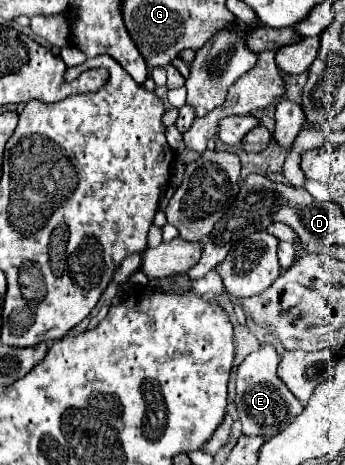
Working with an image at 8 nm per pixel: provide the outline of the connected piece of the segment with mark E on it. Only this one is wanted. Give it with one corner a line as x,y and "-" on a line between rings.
262,344
256,352
248,354
244,362
238,366
236,372
236,396
234,404
240,412
242,422
242,434
246,436
276,436
282,432
304,408
294,398
294,394
284,386
284,382
278,378
278,352
272,344

